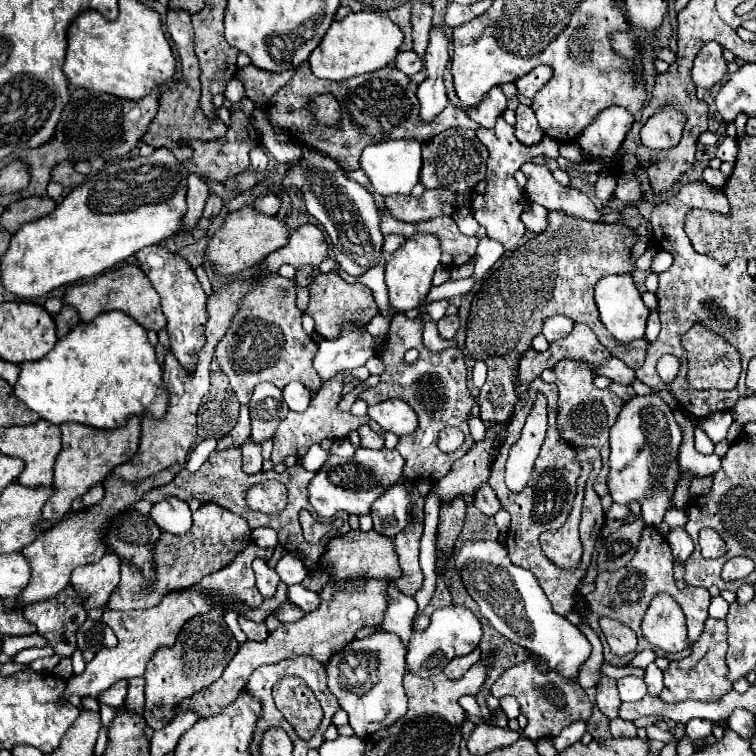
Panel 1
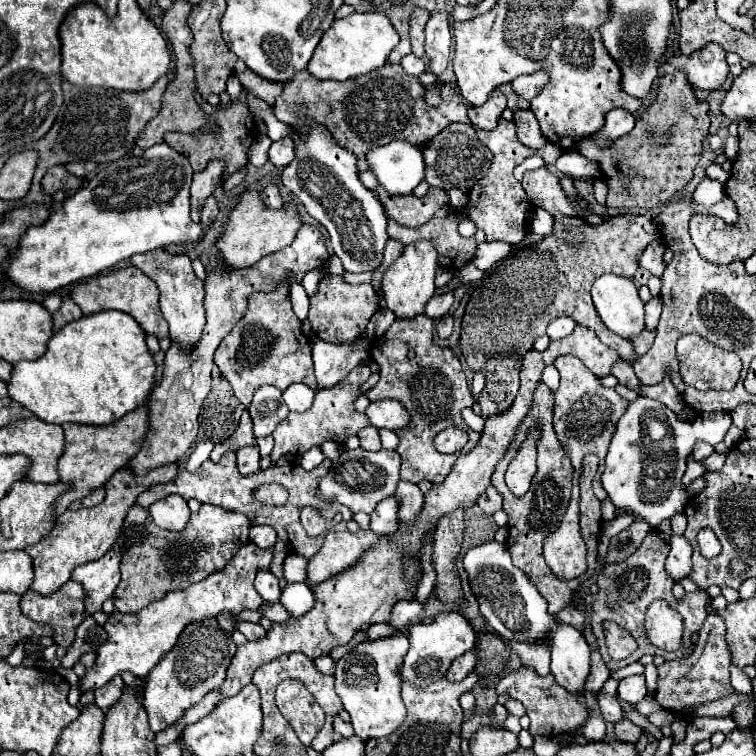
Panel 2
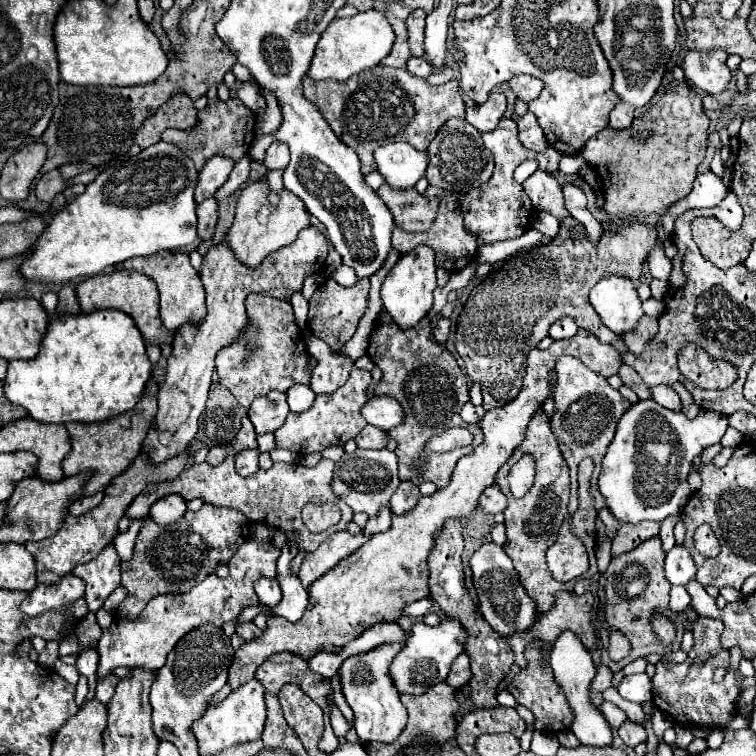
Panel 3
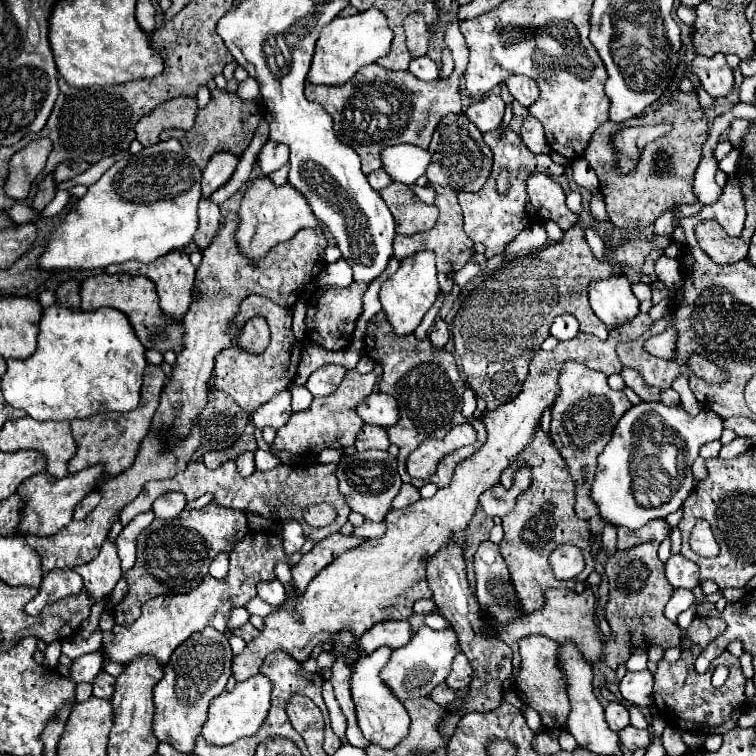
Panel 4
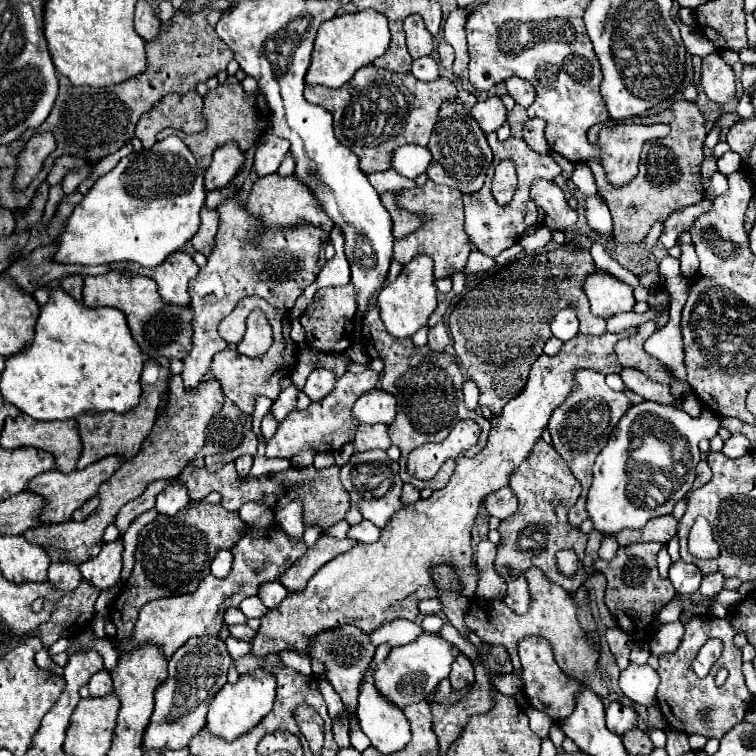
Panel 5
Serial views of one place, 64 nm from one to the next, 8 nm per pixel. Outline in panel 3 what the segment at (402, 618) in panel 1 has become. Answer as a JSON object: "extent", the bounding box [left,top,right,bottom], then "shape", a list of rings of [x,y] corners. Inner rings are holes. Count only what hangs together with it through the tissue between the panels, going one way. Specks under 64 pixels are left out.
{"extent":[402,598,432,618],"shape":[[[422,598],[422,600],[416,600],[416,602],[408,604],[408,606],[404,606],[402,614],[404,614],[404,616],[418,618],[418,616],[424,616],[424,614],[428,614],[430,606],[432,606],[432,604],[430,604],[430,598]]]}

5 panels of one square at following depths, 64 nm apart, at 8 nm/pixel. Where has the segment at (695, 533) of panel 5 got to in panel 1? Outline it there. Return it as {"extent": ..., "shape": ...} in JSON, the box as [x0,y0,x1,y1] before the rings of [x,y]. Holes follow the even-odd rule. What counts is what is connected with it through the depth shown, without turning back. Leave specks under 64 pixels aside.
{"extent":[700,528,726,558],"shape":[[[710,528],[700,530],[700,550],[706,558],[720,558],[726,552],[726,544],[724,538],[716,532],[712,532]]]}

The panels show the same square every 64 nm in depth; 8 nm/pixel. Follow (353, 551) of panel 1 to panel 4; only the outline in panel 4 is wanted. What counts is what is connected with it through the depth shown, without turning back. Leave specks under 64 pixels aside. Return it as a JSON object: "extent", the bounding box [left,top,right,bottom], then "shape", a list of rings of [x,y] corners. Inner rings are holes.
{"extent":[292,532,364,592],"shape":[[[336,532],[334,536],[324,538],[308,554],[304,554],[298,564],[292,566],[294,586],[300,592],[304,592],[306,586],[310,584],[310,580],[316,578],[322,572],[322,568],[332,564],[332,560],[336,560],[336,556],[356,548],[356,544],[362,544],[362,542],[364,540],[360,540],[360,536],[346,536],[342,532]]]}

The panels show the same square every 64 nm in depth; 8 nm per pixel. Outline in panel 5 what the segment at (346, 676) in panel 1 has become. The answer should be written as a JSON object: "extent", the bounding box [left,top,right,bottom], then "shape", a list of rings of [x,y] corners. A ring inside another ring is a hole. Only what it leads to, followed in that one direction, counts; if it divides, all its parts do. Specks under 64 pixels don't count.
{"extent":[358,644,410,754],"shape":[[[382,644],[376,648],[376,654],[372,658],[372,664],[370,668],[366,670],[362,682],[360,682],[360,694],[358,694],[358,720],[360,720],[360,726],[362,726],[362,732],[370,738],[372,746],[378,748],[382,754],[392,754],[396,750],[400,750],[404,744],[410,742],[410,724],[408,724],[408,718],[404,716],[404,712],[400,708],[396,708],[396,704],[388,702],[388,698],[384,698],[378,688],[374,688],[374,680],[372,680],[372,672],[376,672],[376,664],[380,660],[386,660],[390,652],[390,646],[388,644]]]}

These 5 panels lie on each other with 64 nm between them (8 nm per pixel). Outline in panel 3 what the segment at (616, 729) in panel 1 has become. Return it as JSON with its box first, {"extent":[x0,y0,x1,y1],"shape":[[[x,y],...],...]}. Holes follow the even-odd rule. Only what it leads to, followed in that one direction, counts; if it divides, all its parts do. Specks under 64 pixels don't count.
{"extent":[616,720,646,748],"shape":[[[626,720],[616,732],[618,732],[618,736],[624,740],[624,744],[630,746],[630,748],[634,748],[636,744],[640,744],[640,742],[646,740],[646,730],[644,730],[644,726],[634,724],[634,722],[628,722],[628,720]]]}

